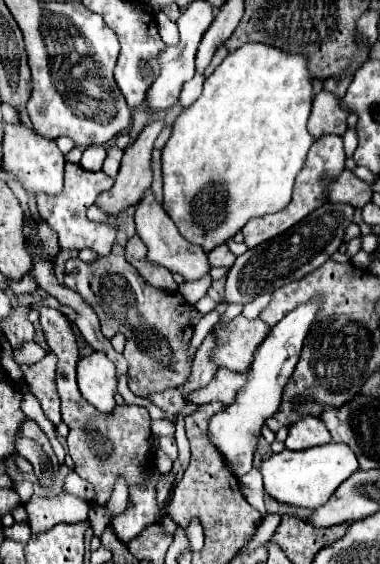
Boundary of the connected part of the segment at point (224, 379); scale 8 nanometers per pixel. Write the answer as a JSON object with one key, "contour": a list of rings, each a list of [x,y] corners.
{"contour":[[[219,368],[215,378],[205,388],[199,388],[191,394],[183,394],[183,398],[185,402],[195,402],[195,404],[207,404],[219,400],[225,406],[231,406],[233,400],[237,398],[237,392],[245,386],[247,378],[249,378],[247,372],[223,372]]]}

